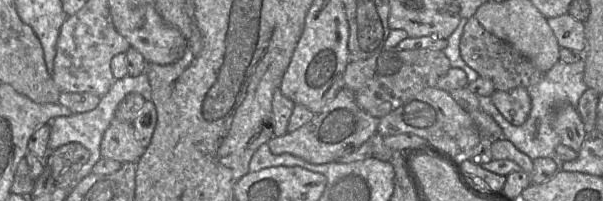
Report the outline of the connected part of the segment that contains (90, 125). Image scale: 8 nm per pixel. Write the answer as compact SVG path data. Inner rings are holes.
M145 72L136 77L127 75L121 79L116 79L110 91L100 98L100 101L95 109L84 113L72 114L71 116L58 116L48 121L47 124L50 127L48 140L49 151L55 150L62 145L76 142L83 145L90 153L88 161L82 166L76 175L75 184L85 176L91 174L93 166L100 158L102 158L100 153L100 144L103 135L115 118L118 105L129 93L139 93L145 100L149 100L151 87L148 76Z

